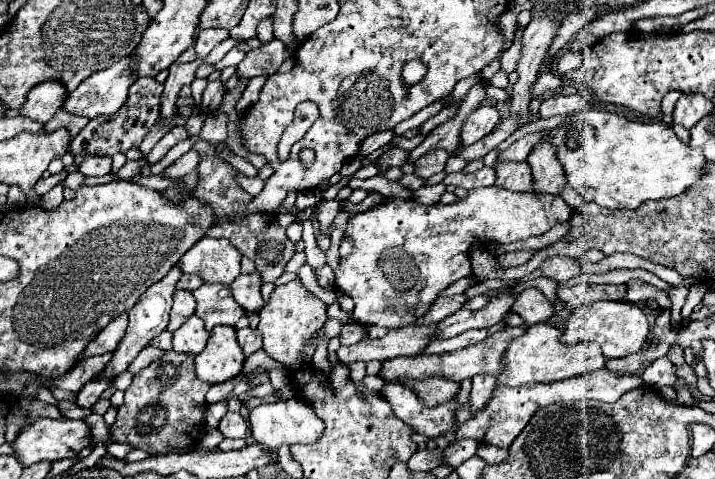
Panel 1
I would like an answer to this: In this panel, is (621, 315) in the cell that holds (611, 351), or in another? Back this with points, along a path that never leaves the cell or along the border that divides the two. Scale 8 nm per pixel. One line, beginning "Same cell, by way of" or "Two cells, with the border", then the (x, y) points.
Same cell, by way of (618, 351)

